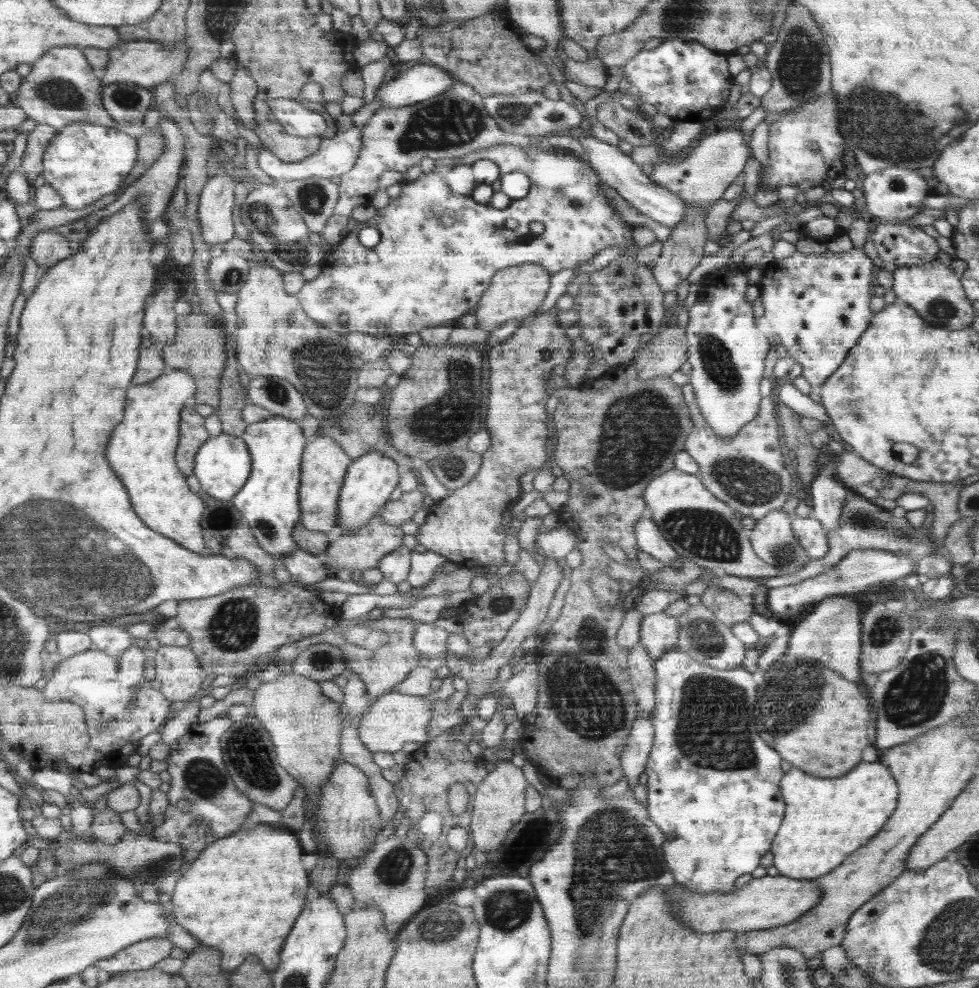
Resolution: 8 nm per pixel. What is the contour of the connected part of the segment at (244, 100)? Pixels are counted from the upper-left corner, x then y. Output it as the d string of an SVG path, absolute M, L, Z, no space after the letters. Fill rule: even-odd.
M239 63L236 78L230 85L232 88L231 98L237 115L242 124L253 131L257 123L253 102L259 91L255 78L252 78L249 70L242 63Z

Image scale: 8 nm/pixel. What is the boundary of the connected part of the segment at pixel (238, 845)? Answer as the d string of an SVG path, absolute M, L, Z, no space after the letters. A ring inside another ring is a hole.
M264 823L250 831L237 831L204 850L192 870L179 878L172 914L196 938L224 950L223 968L229 972L239 969L248 954L258 956L266 970L274 972L280 948L306 902L308 874L300 858L302 848L294 833L272 830Z

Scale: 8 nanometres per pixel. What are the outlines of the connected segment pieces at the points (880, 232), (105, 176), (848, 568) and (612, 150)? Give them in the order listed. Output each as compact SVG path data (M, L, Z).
M875 221L871 235L880 260L891 270L938 260L941 250L935 238L928 236L920 226Z
M72 123L70 126L63 128L59 131L59 135L51 142L49 149L47 150L47 156L45 157L45 171L43 172L46 182L55 186L60 194L64 198L64 206L70 207L70 210L81 210L94 204L94 202L104 198L106 194L118 193L120 188L123 185L123 182L126 180L126 177L134 170L134 167L138 164L138 159L140 156L140 147L139 147L139 138L134 138L130 134L126 134L120 128L109 127L106 125L101 125L100 123Z
M857 548L851 550L837 565L826 572L807 578L797 584L771 588L767 592L768 608L776 618L789 618L799 614L805 606L817 604L828 596L856 594L869 590L877 583L890 584L897 578L904 579L909 574L916 573L917 563L905 554L897 554L889 550L876 550L875 548Z
M585 133L576 140L588 153L590 167L599 175L601 182L604 185L610 185L610 188L613 188L623 199L626 199L626 202L636 211L642 212L644 216L648 216L670 229L682 222L686 211L688 211L688 204L680 198L680 195L653 183L649 176L642 172L642 168L631 159L631 156L620 151L618 146L608 144Z

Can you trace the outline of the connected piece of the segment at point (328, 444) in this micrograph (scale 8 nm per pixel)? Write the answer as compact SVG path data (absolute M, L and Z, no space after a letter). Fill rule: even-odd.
M316 436L308 443L308 454L304 454L304 486L300 486L299 505L304 506L304 518L299 524L311 531L333 534L339 524L339 499L343 482L353 458L333 438Z

